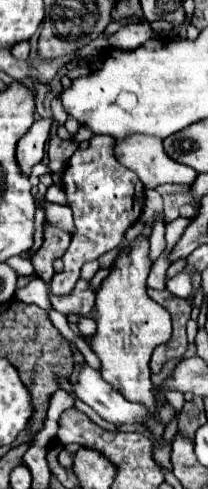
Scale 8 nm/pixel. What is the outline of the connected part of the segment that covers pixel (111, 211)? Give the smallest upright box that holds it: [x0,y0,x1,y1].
[16,135,144,309]

